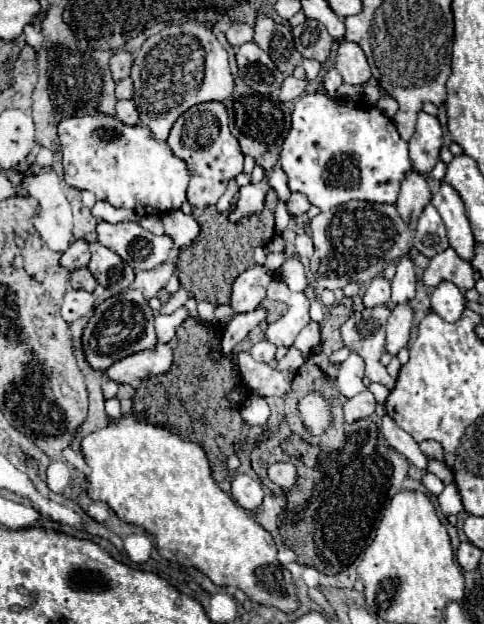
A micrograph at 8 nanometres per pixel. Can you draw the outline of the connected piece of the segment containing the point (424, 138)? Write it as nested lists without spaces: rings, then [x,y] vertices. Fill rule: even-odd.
[[[419,112],[415,134],[409,140],[409,156],[417,172],[421,174],[431,172],[431,168],[439,160],[441,142],[443,142],[443,128],[439,120],[431,114]]]

